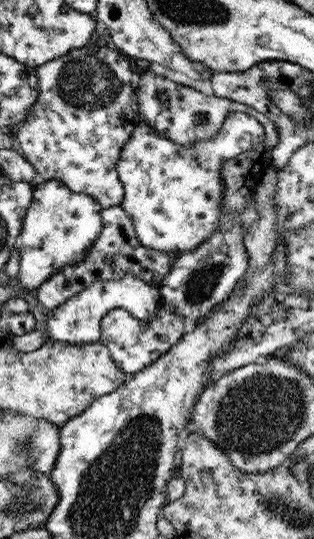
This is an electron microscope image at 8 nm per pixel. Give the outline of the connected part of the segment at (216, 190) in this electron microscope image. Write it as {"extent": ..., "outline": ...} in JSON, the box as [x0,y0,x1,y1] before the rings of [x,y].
{"extent":[117,112,264,253],"outline":[[[241,112],[230,113],[217,135],[205,140],[197,140],[195,146],[177,144],[171,138],[161,136],[153,126],[143,121],[137,123],[125,147],[121,149],[117,173],[120,174],[125,191],[120,206],[133,221],[133,228],[139,242],[145,247],[159,251],[187,253],[187,251],[195,251],[199,245],[211,239],[221,219],[225,219],[229,213],[227,208],[223,208],[223,180],[221,180],[223,163],[237,157],[246,149],[257,147],[264,138],[263,125],[255,117]]]}

